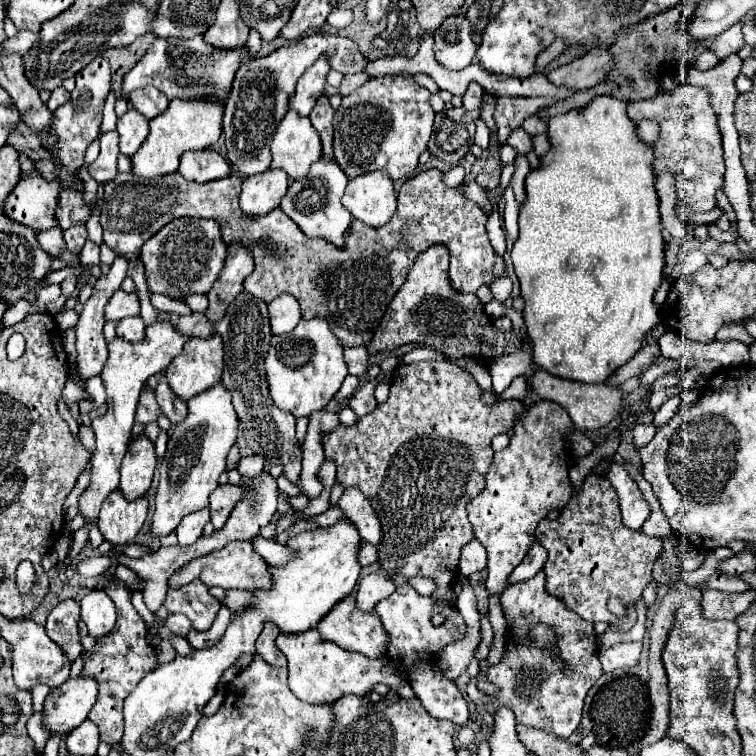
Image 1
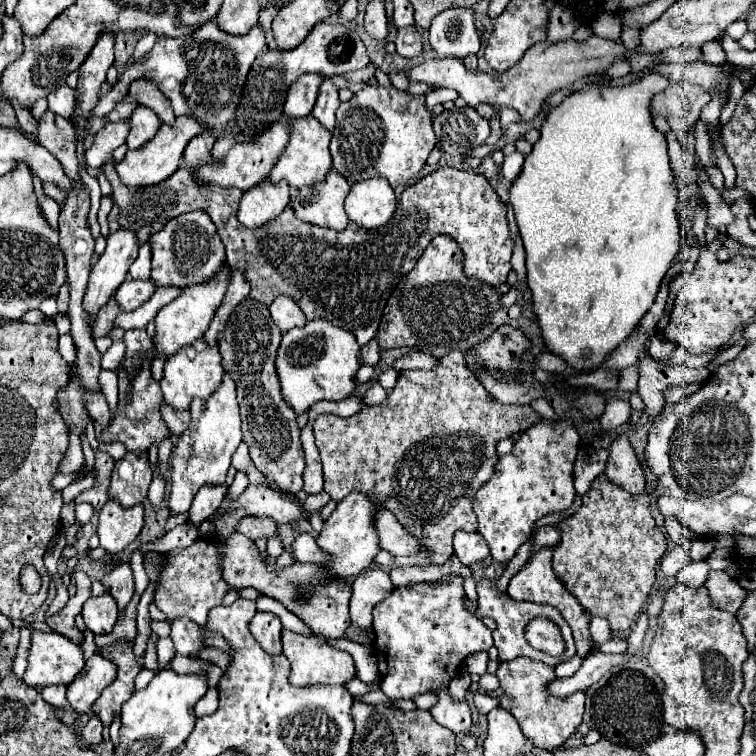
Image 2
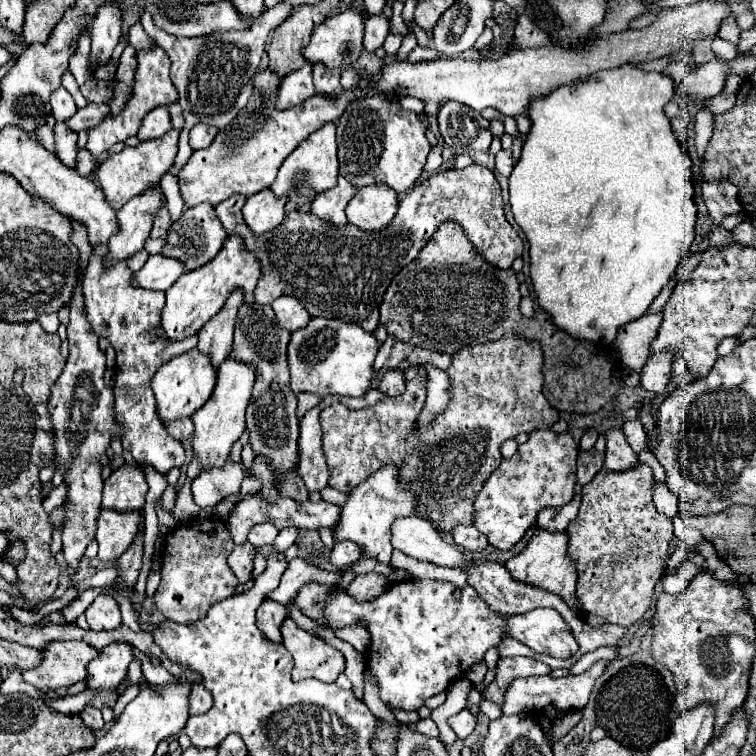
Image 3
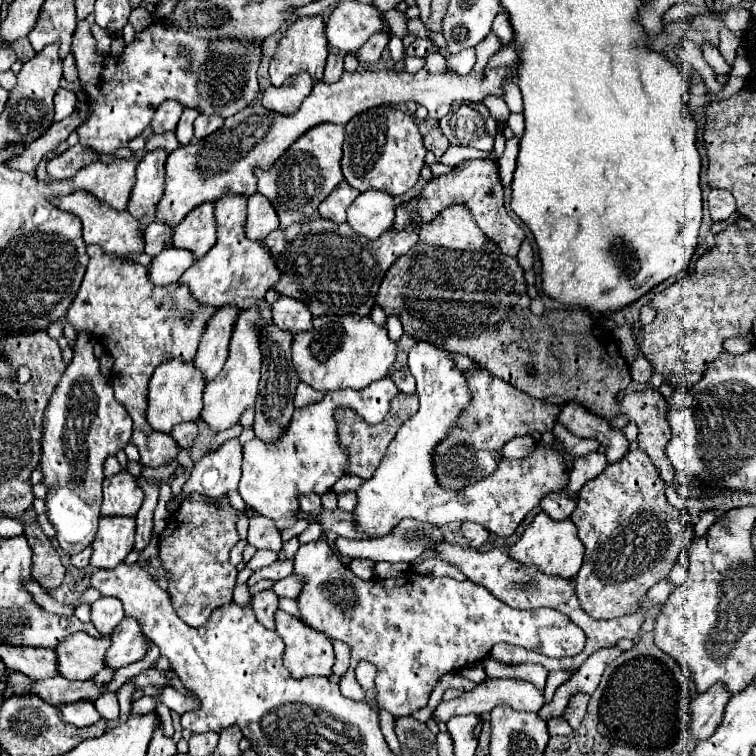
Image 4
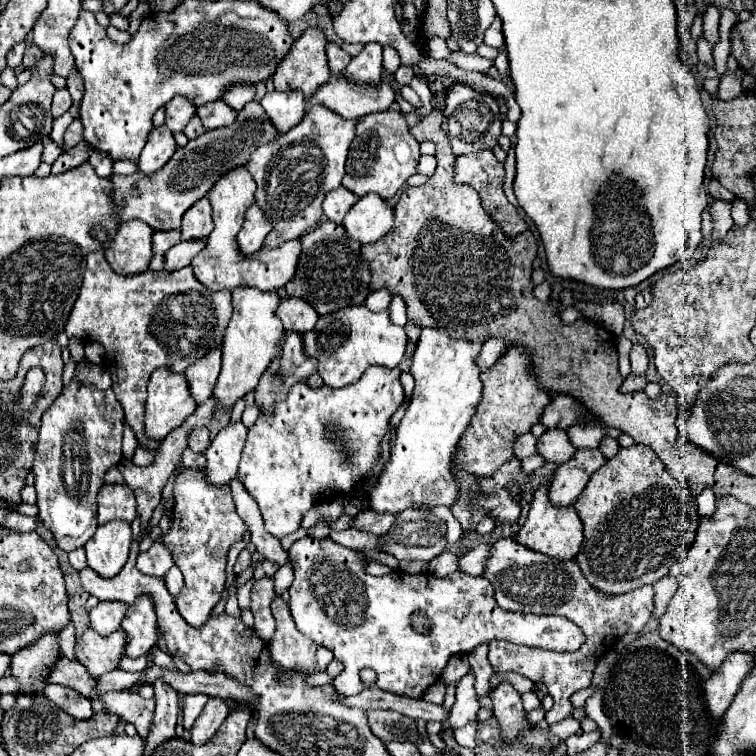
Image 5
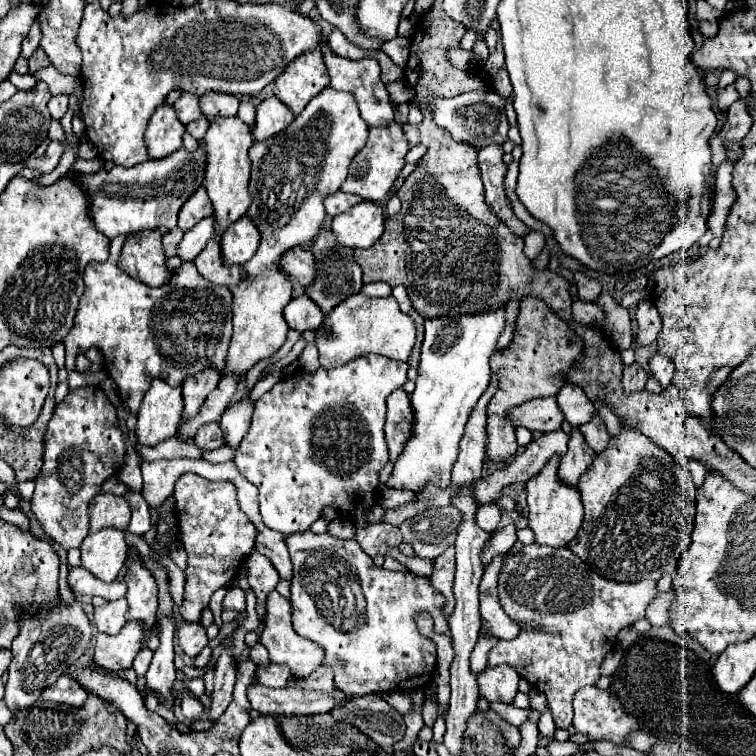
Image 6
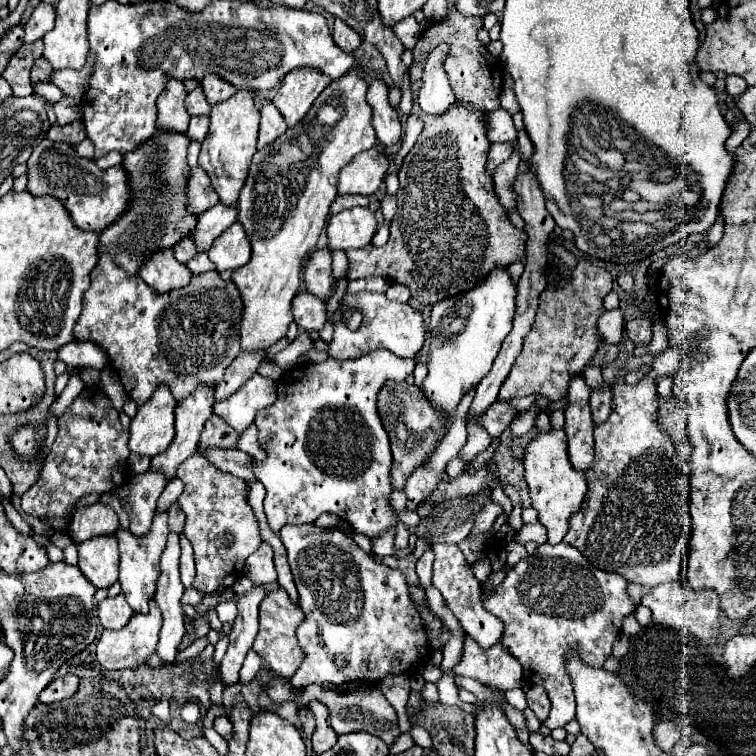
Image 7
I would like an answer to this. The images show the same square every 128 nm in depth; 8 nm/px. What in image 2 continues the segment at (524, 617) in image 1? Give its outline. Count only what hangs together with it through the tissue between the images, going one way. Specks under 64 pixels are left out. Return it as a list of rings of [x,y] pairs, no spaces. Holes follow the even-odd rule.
[[[540,548],[538,552],[534,552],[530,556],[530,560],[512,576],[512,580],[508,584],[508,594],[514,600],[528,600],[528,602],[536,602],[536,604],[556,606],[574,632],[578,656],[586,656],[590,652],[590,646],[592,646],[590,632],[588,632],[590,616],[588,616],[588,612],[584,612],[584,608],[580,608],[580,602],[568,592],[568,588],[564,588],[560,584],[560,578],[556,576],[556,572],[552,572],[552,552],[554,552],[554,548]],[[520,656],[510,662],[502,662],[496,670],[496,676],[500,680],[500,708],[512,712],[512,716],[520,722],[520,728],[526,738],[530,738],[538,748],[556,750],[560,744],[564,744],[576,728],[582,724],[584,714],[584,692],[576,692],[576,696],[570,698],[552,698],[544,686],[554,680],[554,670],[542,662],[534,662],[532,658]]]

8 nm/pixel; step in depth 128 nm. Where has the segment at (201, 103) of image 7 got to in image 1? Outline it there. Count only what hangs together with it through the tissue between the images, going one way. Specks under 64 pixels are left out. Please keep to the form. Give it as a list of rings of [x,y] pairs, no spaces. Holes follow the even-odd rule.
[[[130,108],[122,118],[118,118],[116,130],[120,134],[120,152],[132,156],[148,136],[148,120],[144,120],[140,112]]]

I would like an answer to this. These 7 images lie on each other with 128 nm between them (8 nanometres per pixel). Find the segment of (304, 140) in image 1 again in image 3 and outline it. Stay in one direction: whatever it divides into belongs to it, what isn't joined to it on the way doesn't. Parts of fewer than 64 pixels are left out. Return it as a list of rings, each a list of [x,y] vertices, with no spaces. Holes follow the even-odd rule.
[[[326,124],[320,130],[312,132],[306,142],[300,142],[298,148],[282,162],[276,180],[272,182],[270,190],[286,198],[286,216],[290,210],[308,208],[312,204],[312,196],[330,190],[338,178],[338,144],[336,144],[336,126]]]

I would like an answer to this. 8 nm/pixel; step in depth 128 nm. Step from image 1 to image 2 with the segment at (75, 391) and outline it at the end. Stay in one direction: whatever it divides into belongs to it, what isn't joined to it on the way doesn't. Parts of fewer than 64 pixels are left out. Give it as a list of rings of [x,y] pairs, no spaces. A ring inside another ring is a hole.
[[[74,434],[69,435],[69,446],[66,456],[59,465],[59,473],[69,475],[76,472],[84,463],[81,441]]]

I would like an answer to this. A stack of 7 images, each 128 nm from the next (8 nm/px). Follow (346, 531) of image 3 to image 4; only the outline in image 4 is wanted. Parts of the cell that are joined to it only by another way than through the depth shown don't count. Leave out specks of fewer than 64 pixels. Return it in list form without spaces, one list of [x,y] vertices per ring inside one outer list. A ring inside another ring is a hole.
[[[418,342],[410,352],[408,352],[408,368],[412,372],[412,376],[418,382],[418,396],[420,396],[420,408],[414,416],[410,416],[398,430],[398,434],[394,436],[394,440],[388,446],[386,456],[382,458],[378,470],[374,472],[374,476],[370,480],[366,480],[358,490],[358,506],[354,510],[356,516],[356,524],[360,530],[368,532],[370,538],[380,538],[384,534],[388,534],[402,518],[416,518],[416,520],[424,520],[424,522],[432,522],[438,526],[444,526],[448,522],[476,522],[482,524],[484,528],[488,528],[494,534],[500,536],[510,536],[518,524],[522,522],[522,518],[538,506],[540,498],[550,494],[550,492],[558,492],[566,482],[568,476],[564,474],[564,460],[558,454],[558,450],[554,446],[538,446],[534,448],[534,452],[530,456],[522,459],[502,458],[498,464],[498,470],[492,472],[492,476],[483,478],[482,480],[464,486],[464,490],[446,490],[442,484],[438,484],[436,474],[434,474],[434,452],[438,442],[448,436],[448,432],[456,426],[456,420],[460,418],[460,412],[470,404],[470,394],[468,394],[468,382],[464,372],[456,366],[454,356],[434,344],[428,342]]]

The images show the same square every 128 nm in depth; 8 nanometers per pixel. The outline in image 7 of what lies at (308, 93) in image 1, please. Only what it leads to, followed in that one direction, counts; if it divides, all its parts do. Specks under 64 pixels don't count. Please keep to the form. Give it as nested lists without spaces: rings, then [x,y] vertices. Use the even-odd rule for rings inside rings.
[[[270,102],[264,108],[260,108],[260,134],[258,134],[258,150],[272,144],[276,138],[280,138],[286,132],[286,122],[278,108]]]

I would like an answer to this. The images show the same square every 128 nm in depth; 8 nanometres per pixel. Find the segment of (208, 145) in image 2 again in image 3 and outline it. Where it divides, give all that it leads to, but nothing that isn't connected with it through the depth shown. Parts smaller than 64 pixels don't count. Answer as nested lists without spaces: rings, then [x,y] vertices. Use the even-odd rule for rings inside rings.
[[[196,124],[190,130],[190,146],[192,146],[192,150],[206,148],[214,140],[216,134],[218,134],[218,128],[212,128],[212,126],[206,126],[206,124]]]

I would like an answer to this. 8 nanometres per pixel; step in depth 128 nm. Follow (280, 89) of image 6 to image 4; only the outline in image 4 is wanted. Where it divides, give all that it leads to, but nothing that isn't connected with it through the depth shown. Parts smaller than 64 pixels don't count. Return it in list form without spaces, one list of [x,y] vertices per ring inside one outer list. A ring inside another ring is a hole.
[[[310,16],[310,18],[298,18],[294,24],[288,26],[282,40],[278,42],[278,48],[270,62],[270,82],[272,86],[282,86],[292,76],[298,76],[300,72],[308,72],[314,82],[320,82],[324,76],[324,64],[328,56],[328,40],[324,36],[324,22],[322,16]]]

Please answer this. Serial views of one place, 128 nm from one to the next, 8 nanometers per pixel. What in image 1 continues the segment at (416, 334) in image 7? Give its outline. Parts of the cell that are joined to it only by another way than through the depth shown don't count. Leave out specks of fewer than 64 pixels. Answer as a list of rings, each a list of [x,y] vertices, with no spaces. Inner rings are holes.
[[[320,318],[300,320],[292,332],[274,336],[264,366],[274,404],[284,412],[294,414],[296,418],[310,416],[312,412],[328,406],[348,374],[348,366],[344,362],[344,346],[330,332],[328,322]]]

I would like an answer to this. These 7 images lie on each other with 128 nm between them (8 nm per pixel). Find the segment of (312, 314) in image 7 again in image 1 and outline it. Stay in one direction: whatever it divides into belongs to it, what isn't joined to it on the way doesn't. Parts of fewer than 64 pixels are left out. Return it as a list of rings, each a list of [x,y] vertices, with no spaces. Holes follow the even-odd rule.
[[[282,294],[276,300],[268,304],[268,314],[270,314],[270,326],[274,334],[288,334],[296,328],[300,322],[300,304],[294,296]]]

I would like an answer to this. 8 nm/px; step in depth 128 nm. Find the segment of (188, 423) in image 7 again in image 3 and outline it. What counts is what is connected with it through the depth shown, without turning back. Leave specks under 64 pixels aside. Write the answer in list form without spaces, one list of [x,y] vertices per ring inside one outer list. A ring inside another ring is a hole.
[[[234,290],[224,308],[204,324],[204,328],[198,332],[200,342],[198,350],[208,354],[212,360],[212,366],[218,368],[232,352],[232,336],[236,328],[236,314],[238,306],[242,304],[242,290]]]

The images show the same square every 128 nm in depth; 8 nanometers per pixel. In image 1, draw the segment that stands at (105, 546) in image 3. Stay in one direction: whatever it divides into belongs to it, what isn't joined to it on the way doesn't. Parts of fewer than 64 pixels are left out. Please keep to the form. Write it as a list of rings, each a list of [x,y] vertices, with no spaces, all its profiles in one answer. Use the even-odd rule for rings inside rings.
[[[118,490],[110,492],[98,516],[98,528],[112,546],[130,544],[142,530],[148,512],[146,498],[128,502]]]

